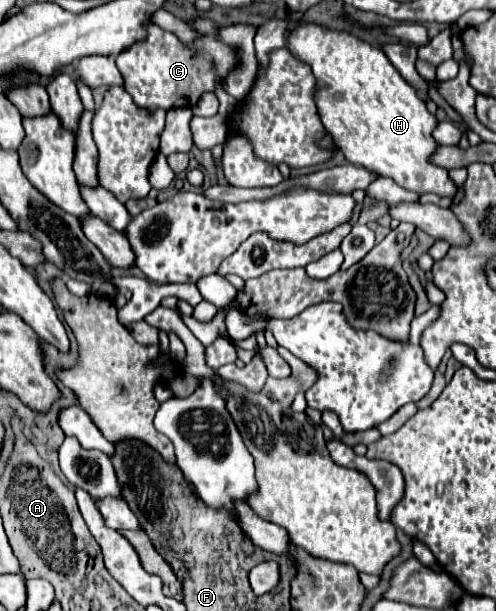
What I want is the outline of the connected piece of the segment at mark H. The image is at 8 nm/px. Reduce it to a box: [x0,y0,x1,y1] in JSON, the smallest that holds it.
[286,25,456,197]

